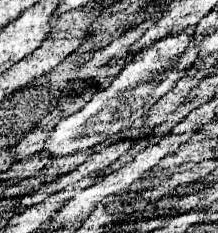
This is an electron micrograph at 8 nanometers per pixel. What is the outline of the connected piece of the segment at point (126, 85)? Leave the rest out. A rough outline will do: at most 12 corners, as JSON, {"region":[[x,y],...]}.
{"region":[[195,31],[163,37],[57,123],[51,157],[101,145],[147,115],[197,59]]}

